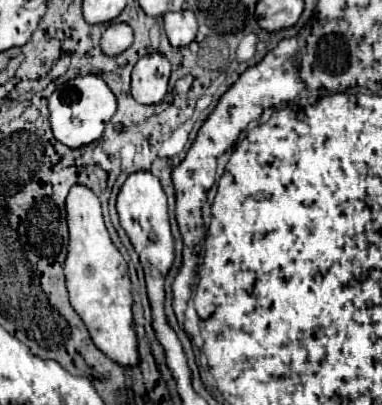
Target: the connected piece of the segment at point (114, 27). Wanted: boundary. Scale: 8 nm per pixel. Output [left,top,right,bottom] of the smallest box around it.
[101,24,133,56]

